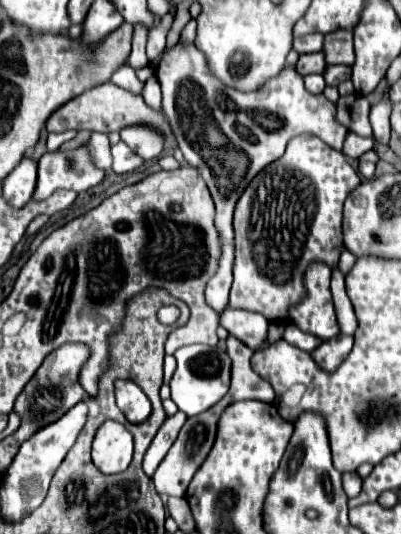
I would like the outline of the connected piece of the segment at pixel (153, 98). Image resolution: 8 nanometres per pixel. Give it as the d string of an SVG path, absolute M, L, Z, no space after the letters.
M151 76L147 82L145 82L145 88L143 88L143 98L147 104L155 106L157 110L161 110L161 86L157 82L155 76Z

